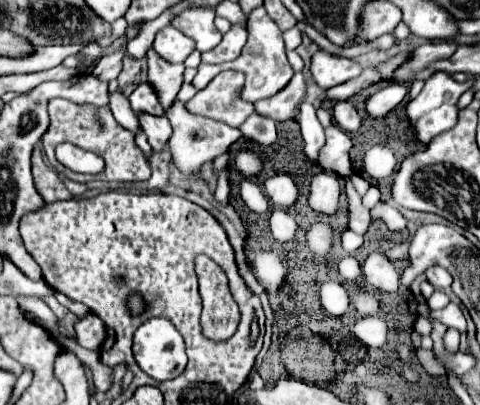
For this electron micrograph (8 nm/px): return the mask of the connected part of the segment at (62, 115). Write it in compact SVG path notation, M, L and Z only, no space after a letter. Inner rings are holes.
M56 98L56 100L50 100L48 112L50 112L50 128L44 134L44 150L46 150L46 158L48 158L50 166L56 172L68 176L74 182L88 182L88 180L130 180L130 182L136 182L136 180L146 180L148 178L148 174L150 174L148 158L136 146L134 134L130 130L118 126L118 122L114 120L108 106L102 106L102 108L78 106L74 102ZM98 116L100 116L102 126L98 126ZM60 142L70 142L70 144L76 144L76 146L80 146L84 150L90 150L90 152L102 156L104 162L106 162L106 168L100 174L78 174L78 172L72 172L72 170L64 168L56 160L56 154L54 154L56 146Z

